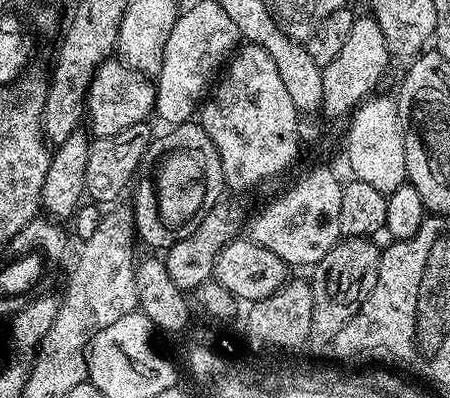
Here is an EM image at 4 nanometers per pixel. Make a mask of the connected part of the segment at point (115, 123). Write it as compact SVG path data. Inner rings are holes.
M118 59L105 60L96 67L85 102L85 121L91 124L92 138L117 135L125 131L125 127L147 121L154 112L155 86L147 74L129 68Z

